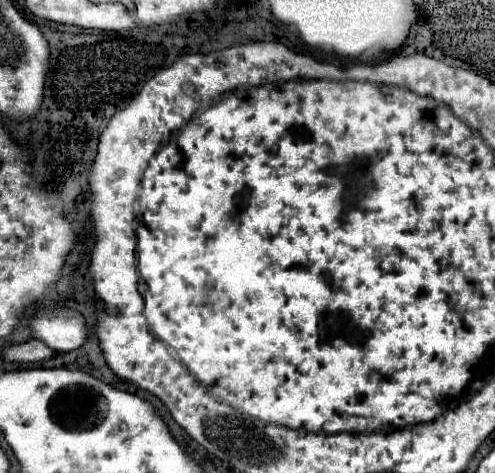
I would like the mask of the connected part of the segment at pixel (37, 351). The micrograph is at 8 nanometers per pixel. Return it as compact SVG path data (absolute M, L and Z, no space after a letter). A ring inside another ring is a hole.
M32 339L32 341L26 341L26 343L22 343L22 345L14 345L14 347L4 349L4 355L6 355L6 359L10 359L10 361L42 363L42 361L48 361L48 359L56 357L58 351L50 349L50 347L44 345L44 341L40 341L40 339Z

